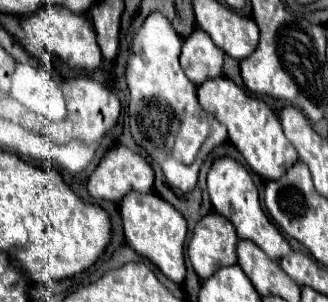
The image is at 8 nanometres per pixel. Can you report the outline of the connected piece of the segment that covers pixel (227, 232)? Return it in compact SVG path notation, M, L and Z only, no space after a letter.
M214 211L202 217L188 245L188 257L198 277L204 281L212 277L220 267L234 265L236 245L238 235L232 227L232 221L224 219Z

